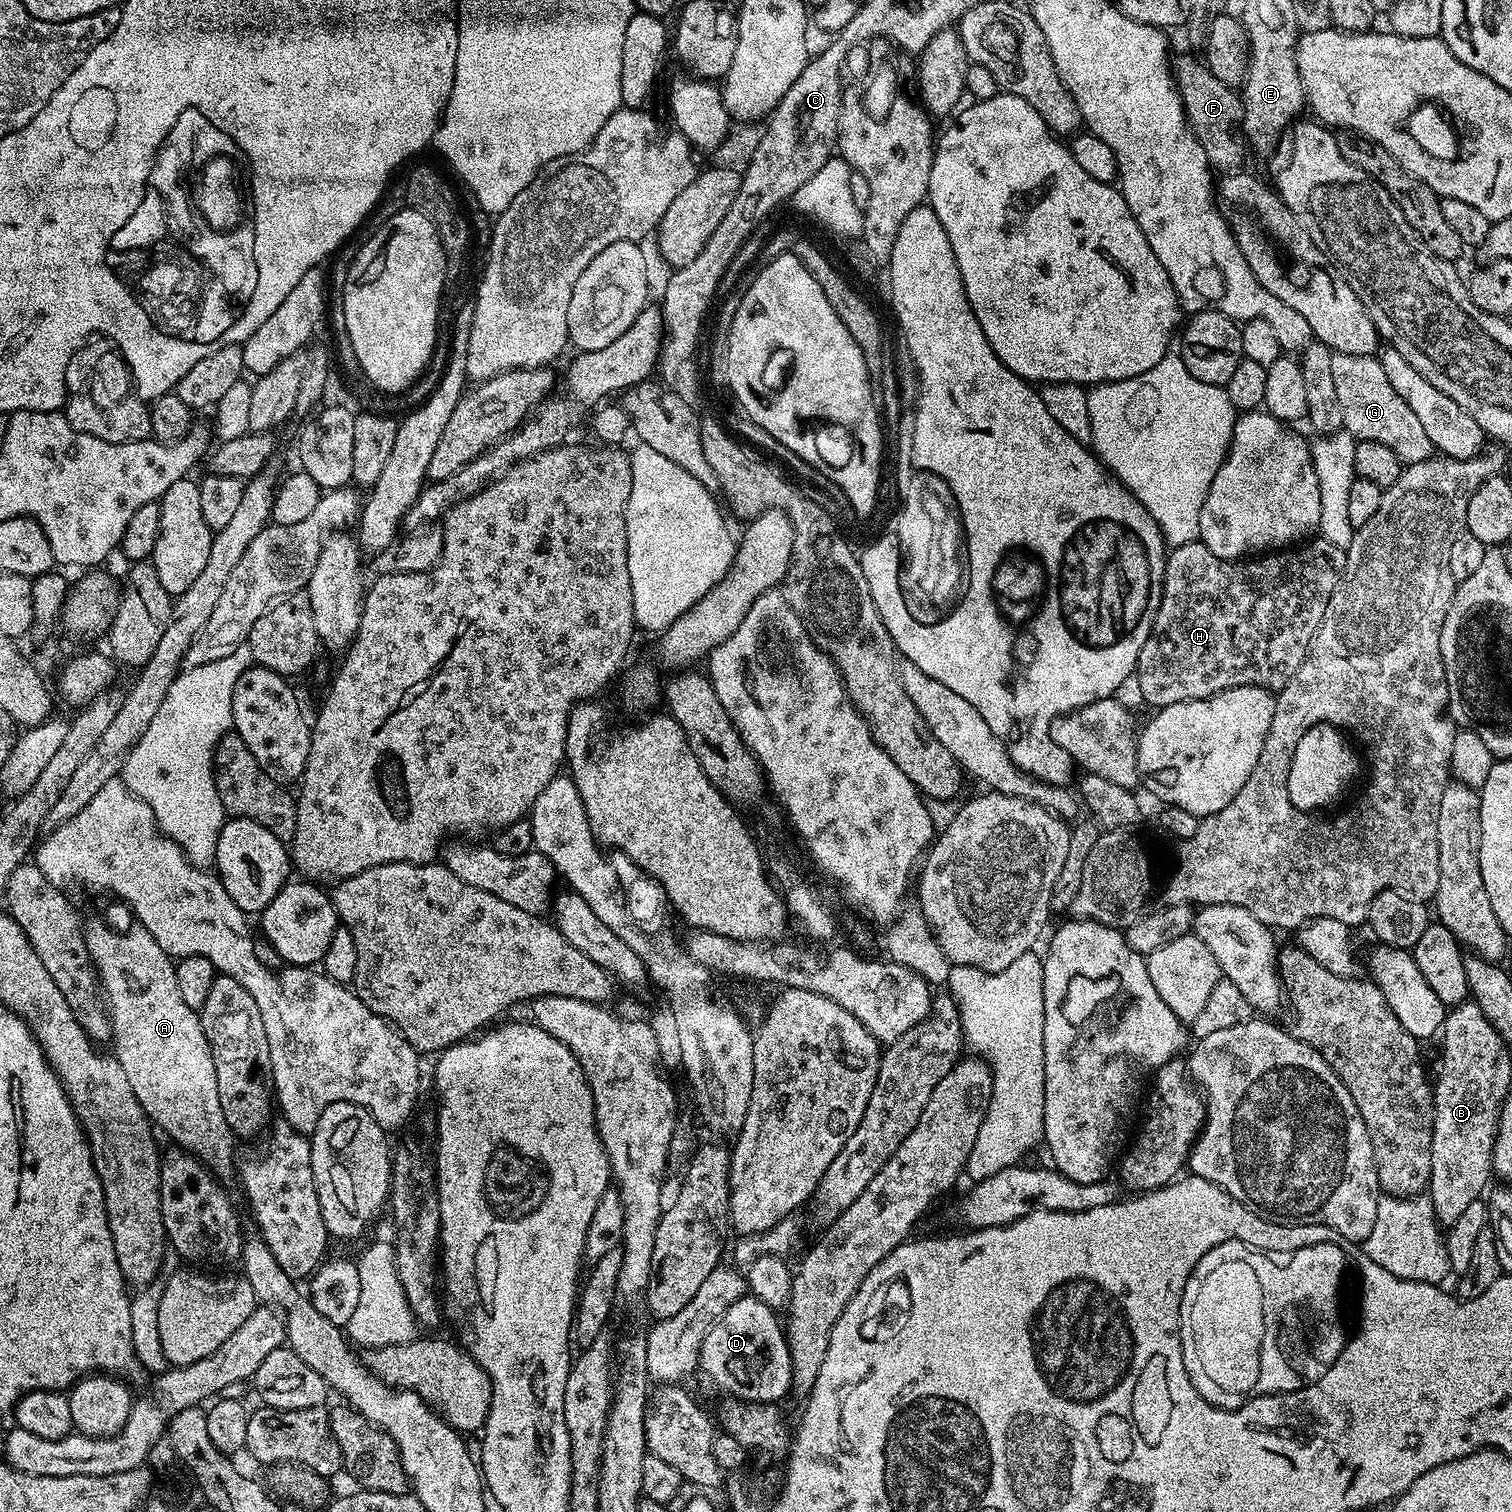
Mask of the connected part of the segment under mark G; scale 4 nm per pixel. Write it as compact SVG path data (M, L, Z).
M1333 352L1332 358L1331 376L1338 390L1339 405L1342 406L1343 431L1349 432L1357 440L1382 442L1382 446L1390 446L1404 466L1432 459L1434 449L1426 429L1422 422L1418 422L1414 410L1402 402L1394 386L1390 386L1379 359L1375 355L1359 356L1341 352Z

